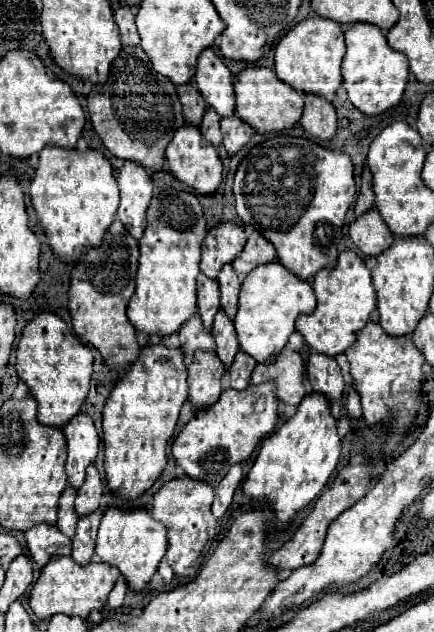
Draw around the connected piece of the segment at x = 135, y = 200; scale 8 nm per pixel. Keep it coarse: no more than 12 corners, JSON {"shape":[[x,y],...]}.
{"shape":[[125,162],[117,218],[141,238],[153,198],[151,174]]}

